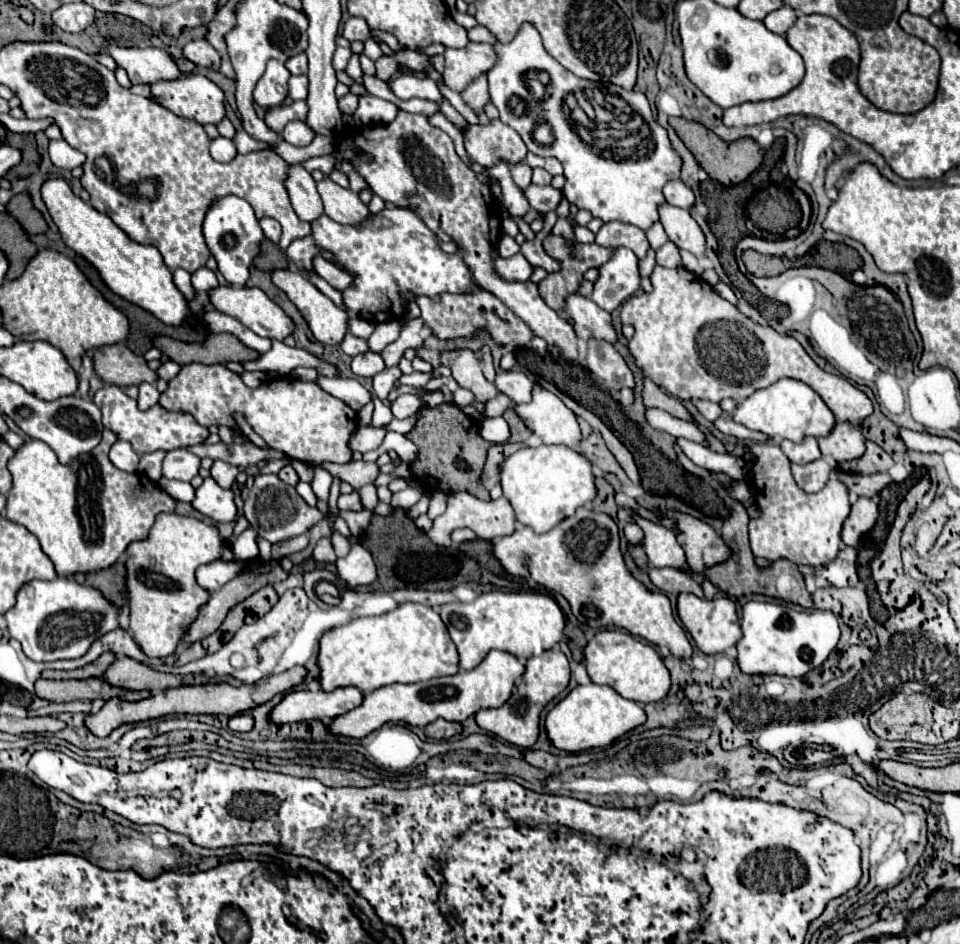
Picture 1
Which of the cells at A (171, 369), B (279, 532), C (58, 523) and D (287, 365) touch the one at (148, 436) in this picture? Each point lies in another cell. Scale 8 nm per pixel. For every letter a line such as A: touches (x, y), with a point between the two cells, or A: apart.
A: apart
B: apart
C: touches (112, 432)
D: apart

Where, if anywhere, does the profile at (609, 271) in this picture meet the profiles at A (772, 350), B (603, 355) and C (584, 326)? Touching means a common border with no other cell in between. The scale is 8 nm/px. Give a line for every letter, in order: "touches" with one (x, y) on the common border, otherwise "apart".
A: touches (629, 298)
B: apart
C: touches (600, 306)

